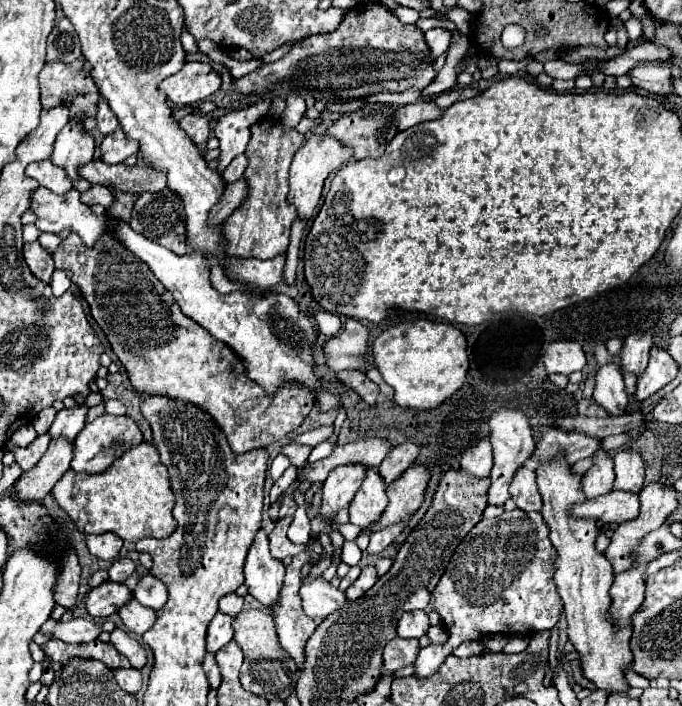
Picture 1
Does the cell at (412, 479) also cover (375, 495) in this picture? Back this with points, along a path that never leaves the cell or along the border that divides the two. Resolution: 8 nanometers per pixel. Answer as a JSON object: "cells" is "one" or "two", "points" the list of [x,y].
{"cells":"two","points":[[367,531],[371,526],[374,526],[374,523],[377,523],[379,520],[381,520],[384,511],[388,506],[389,499],[387,496],[387,486]]}

